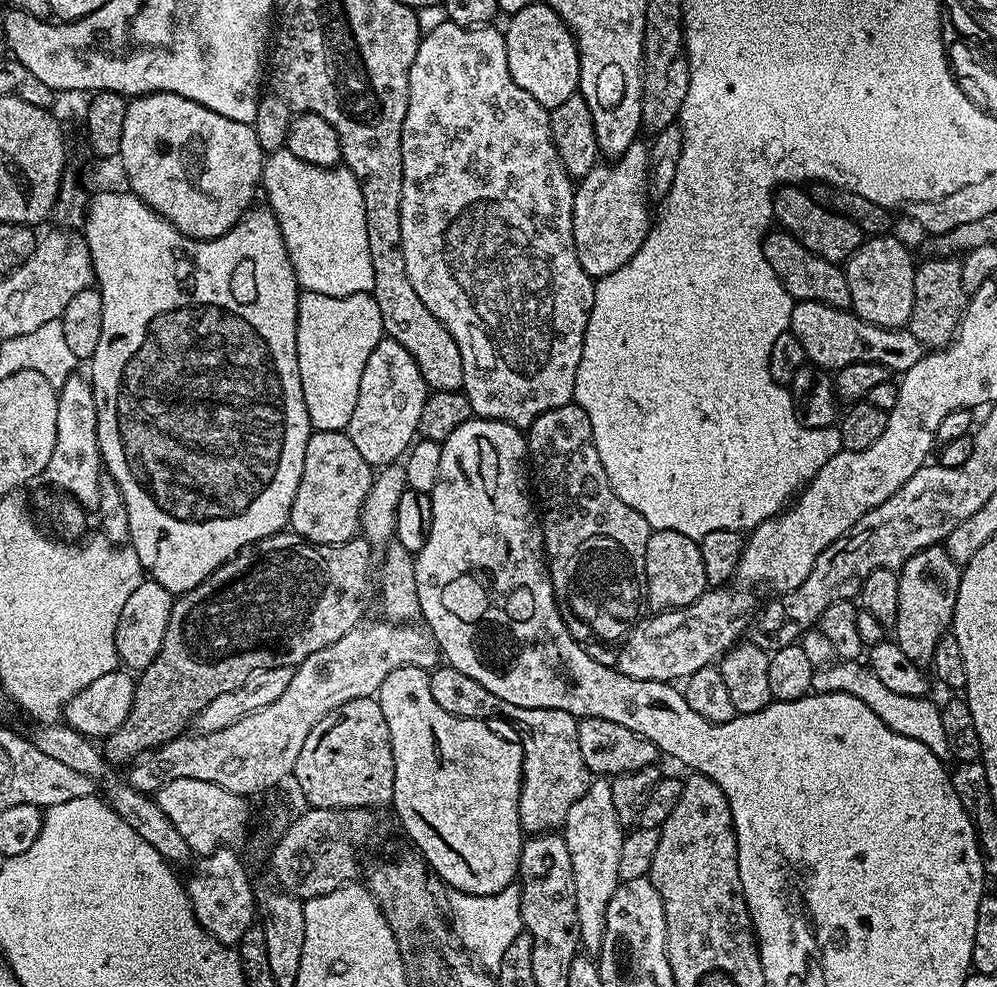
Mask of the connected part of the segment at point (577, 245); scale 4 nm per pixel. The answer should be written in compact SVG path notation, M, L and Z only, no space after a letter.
M637 142L631 144L622 155L615 157L607 168L607 163L597 163L590 174L579 177L575 185L574 194L574 250L578 250L578 262L582 262L582 270L593 278L606 274L614 274L614 270L625 268L626 262L638 254L642 242L648 236L650 215L647 204L650 204L646 195L648 182L648 166L650 163L650 148L647 143Z

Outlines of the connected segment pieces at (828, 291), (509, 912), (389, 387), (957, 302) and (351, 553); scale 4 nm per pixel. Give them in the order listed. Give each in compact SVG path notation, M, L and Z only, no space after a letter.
M783 230L769 231L764 237L764 253L766 262L770 262L774 274L778 274L782 286L792 295L793 301L809 300L835 308L851 309L850 286L846 286L846 274L840 264L831 264L826 258L806 250L802 242Z
M512 883L498 894L466 894L455 890L447 893L446 912L450 917L450 927L461 948L472 957L475 963L485 970L499 969L510 942L525 931L522 910L520 909L520 885Z
M387 338L374 346L370 358L366 358L366 370L362 370L362 382L358 382L358 402L354 402L354 414L350 414L346 429L350 442L354 442L358 454L362 454L368 464L395 464L411 449L420 431L422 406L426 406L429 391L428 384L422 378L422 370L418 370L418 362L414 362L406 346Z
M929 255L929 260L919 261L914 274L914 310L907 322L908 331L918 338L925 349L944 348L956 337L969 293L964 291L963 263L955 255Z
M281 530L273 536L267 536L261 540L256 540L253 544L247 544L241 552L234 553L221 568L211 572L201 584L194 586L188 592L177 595L172 601L170 622L166 626L162 646L154 658L154 662L150 662L150 666L142 669L136 680L134 702L132 703L130 714L126 714L126 722L122 722L122 726L118 726L103 741L102 753L108 763L112 766L118 766L118 764L121 764L121 766L127 765L135 760L138 754L148 752L151 748L157 748L166 742L175 740L177 736L187 729L184 728L187 724L189 727L195 721L198 713L206 710L206 706L210 706L210 702L214 702L214 698L218 698L218 694L230 694L230 690L243 688L244 683L250 680L253 674L262 672L266 668L298 666L306 658L310 658L310 654L322 650L322 646L330 646L330 642L338 642L338 638L342 638L350 629L357 627L362 620L360 615L363 614L364 607L368 604L368 579L371 576L373 579L374 576L372 552L374 552L373 545L363 538L347 540L345 544L312 544L308 540L303 540L297 532Z

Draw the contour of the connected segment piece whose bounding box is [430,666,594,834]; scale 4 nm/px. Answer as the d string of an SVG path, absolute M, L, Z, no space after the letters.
M437 666L431 669L430 694L434 694L434 702L438 702L438 706L442 706L442 710L446 710L455 716L465 716L485 722L495 721L495 716L501 716L502 719L509 720L512 724L524 724L522 743L525 757L536 756L536 765L533 768L531 765L530 775L522 785L524 805L520 809L520 822L525 833L539 834L545 830L555 829L563 821L565 814L570 810L570 806L574 806L574 802L578 802L578 798L582 798L582 794L586 794L586 790L591 786L594 779L593 773L588 771L586 762L578 750L578 720L566 710L519 708L510 702L502 702L502 698L490 694L490 690L486 690L486 686L474 682L474 678L462 674L462 670L454 670L447 666Z

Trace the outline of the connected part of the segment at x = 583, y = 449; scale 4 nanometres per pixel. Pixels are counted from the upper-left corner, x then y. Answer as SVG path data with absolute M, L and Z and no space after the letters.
M573 402L546 410L526 430L526 443L542 513L548 573L562 622L581 642L619 641L641 619L640 607L646 604L646 542L654 529L614 494L582 406Z

